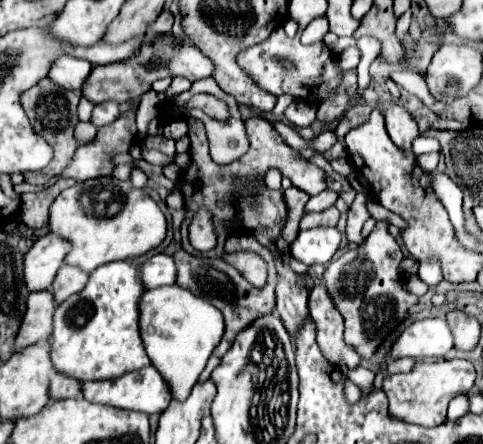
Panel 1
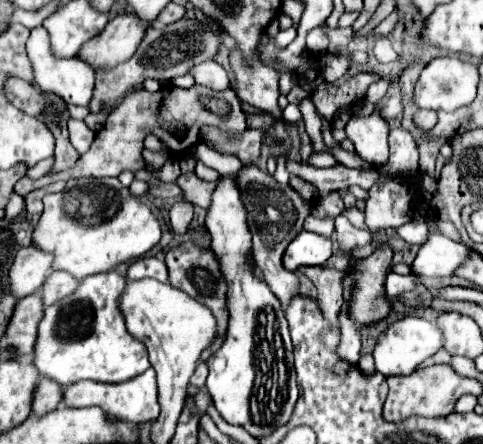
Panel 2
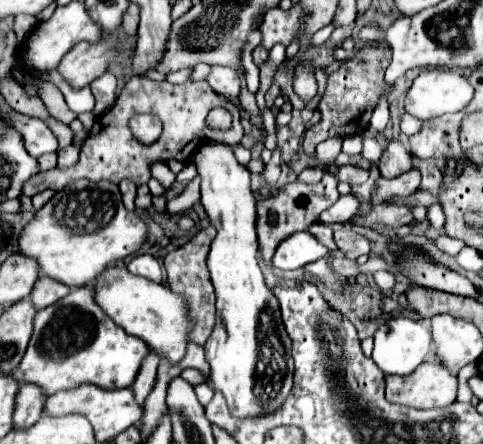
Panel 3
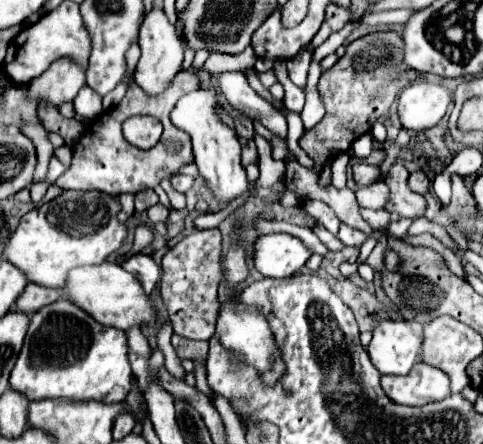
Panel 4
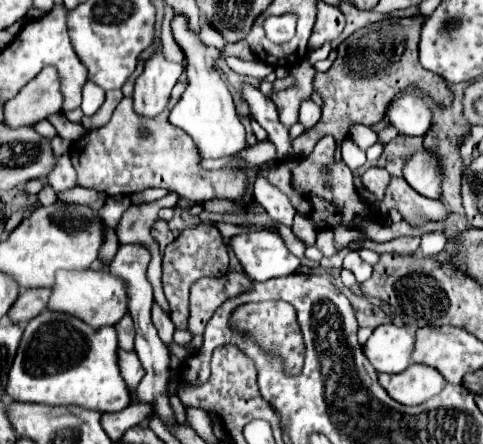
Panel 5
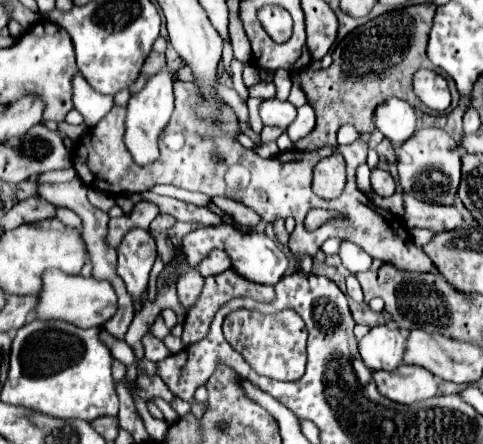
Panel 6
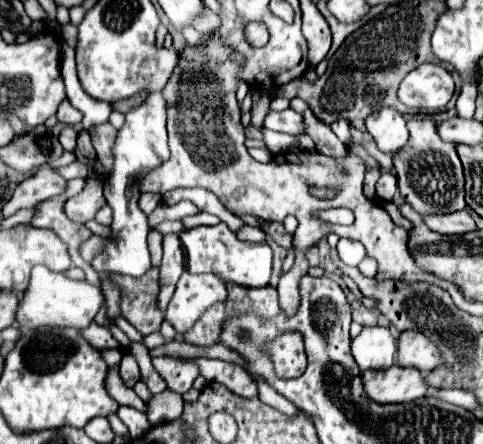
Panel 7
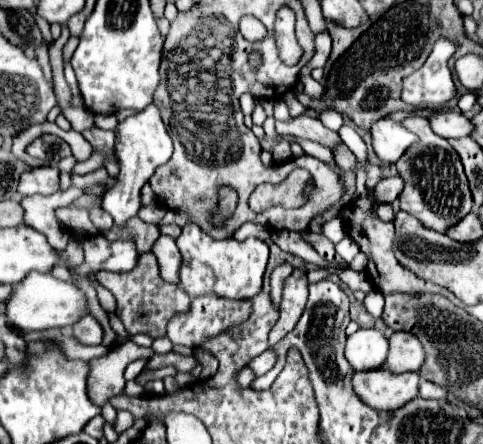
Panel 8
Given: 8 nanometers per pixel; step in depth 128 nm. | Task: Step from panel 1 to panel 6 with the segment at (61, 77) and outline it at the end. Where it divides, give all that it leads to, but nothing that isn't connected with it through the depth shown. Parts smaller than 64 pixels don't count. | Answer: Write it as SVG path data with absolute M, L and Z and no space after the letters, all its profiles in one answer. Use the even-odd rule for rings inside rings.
M76 74L72 78L72 100L74 108L84 116L84 124L88 128L96 126L114 106L112 96L98 94L84 78L82 74Z

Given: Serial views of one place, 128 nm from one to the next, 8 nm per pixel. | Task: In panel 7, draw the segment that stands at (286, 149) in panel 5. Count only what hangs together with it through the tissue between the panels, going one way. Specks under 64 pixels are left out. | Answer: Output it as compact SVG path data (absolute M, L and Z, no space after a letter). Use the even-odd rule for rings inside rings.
M288 108L284 112L268 112L268 116L264 120L264 126L268 130L276 130L276 132L300 134L304 130L304 118L302 118L302 114Z

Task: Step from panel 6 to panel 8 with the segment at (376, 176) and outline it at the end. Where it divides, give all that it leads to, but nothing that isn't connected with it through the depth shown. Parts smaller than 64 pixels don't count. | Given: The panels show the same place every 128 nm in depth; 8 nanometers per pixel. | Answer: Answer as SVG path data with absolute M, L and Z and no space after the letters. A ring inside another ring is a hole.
M396 176L396 178L384 178L384 180L380 180L378 184L376 184L376 188L372 190L372 196L374 196L374 202L376 204L392 204L398 196L400 196L400 192L402 192L402 188L404 188L404 180L400 178L400 176Z

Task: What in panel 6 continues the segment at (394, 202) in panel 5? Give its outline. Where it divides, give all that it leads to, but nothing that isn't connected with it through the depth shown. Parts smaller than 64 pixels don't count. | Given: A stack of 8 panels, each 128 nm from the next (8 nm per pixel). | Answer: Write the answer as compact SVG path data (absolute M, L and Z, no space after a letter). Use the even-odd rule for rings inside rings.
M406 192L402 196L404 196L404 204L406 204L404 222L410 230L426 228L432 232L446 232L446 230L456 230L464 224L462 214L454 206L426 204Z

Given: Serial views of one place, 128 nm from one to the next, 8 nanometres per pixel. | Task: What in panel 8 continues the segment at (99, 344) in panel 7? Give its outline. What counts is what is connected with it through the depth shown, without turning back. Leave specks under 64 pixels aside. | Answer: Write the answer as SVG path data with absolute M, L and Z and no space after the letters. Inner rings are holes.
M86 314L82 320L78 320L74 324L72 334L82 344L102 344L102 334L104 332L102 332L102 326L98 324L98 320L92 314Z

